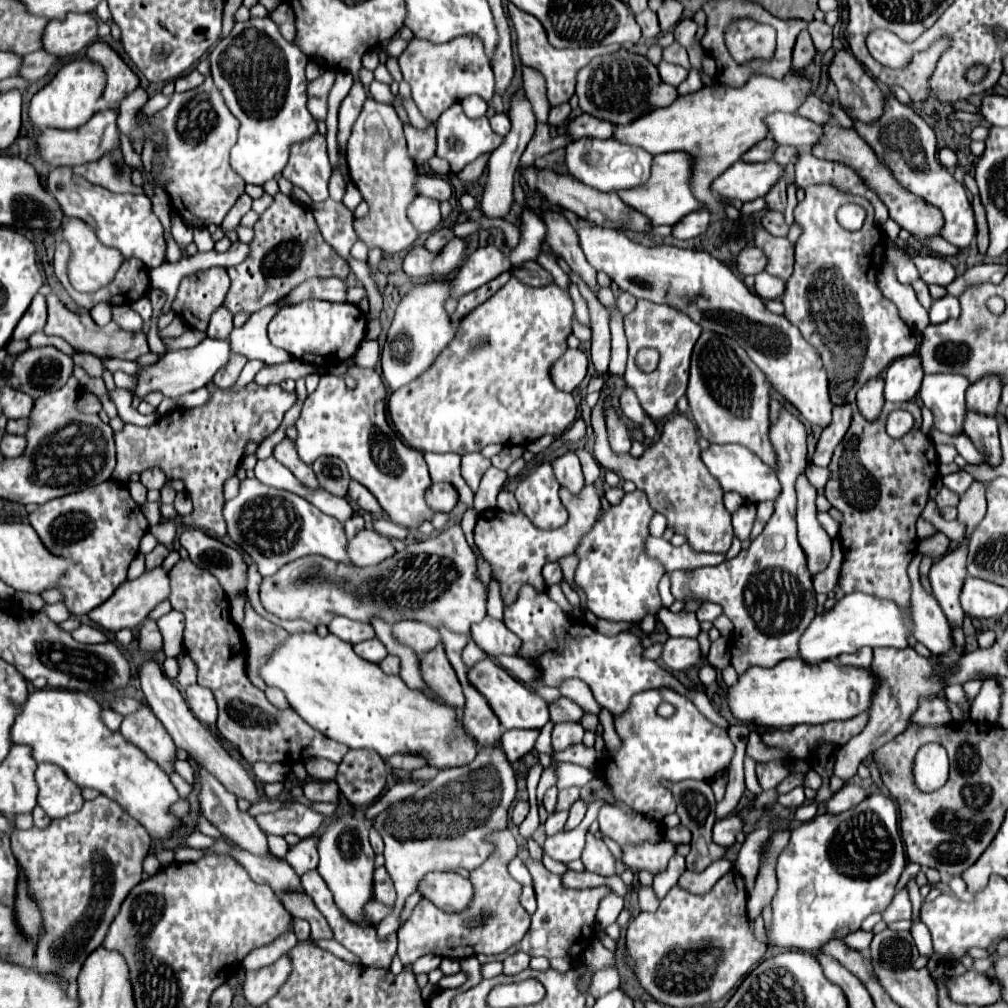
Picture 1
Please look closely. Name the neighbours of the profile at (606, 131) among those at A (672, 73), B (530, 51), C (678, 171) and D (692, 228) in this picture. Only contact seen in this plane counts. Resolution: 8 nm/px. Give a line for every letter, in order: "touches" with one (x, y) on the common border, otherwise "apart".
A: apart
B: apart
C: apart
D: apart

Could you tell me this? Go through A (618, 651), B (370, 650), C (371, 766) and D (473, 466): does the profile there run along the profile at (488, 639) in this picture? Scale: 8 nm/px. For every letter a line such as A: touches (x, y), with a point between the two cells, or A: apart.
A: touches (514, 634)
B: apart
C: apart
D: apart

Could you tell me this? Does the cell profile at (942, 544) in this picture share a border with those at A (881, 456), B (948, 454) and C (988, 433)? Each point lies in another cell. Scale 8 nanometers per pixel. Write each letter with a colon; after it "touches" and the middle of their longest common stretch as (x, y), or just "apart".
A: touches (916, 547)
B: apart
C: apart

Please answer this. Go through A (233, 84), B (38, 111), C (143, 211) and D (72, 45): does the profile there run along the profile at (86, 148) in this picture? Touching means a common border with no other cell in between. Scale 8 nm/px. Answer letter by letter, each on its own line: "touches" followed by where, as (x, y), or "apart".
A: apart
B: touches (69, 129)
C: touches (62, 165)
D: apart

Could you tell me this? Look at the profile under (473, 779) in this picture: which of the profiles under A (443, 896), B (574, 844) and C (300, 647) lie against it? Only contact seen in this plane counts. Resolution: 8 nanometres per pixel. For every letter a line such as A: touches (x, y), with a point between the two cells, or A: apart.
A: touches (431, 872)
B: apart
C: touches (463, 764)

